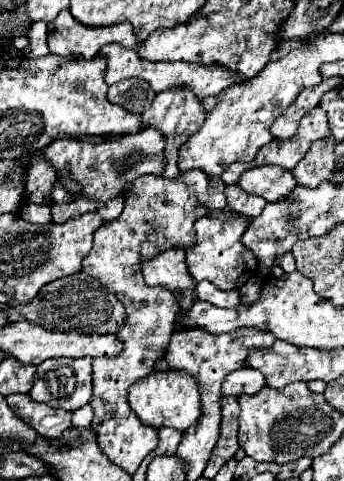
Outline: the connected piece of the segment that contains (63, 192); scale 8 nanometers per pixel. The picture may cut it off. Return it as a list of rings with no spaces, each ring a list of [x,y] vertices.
[[[57,179],[55,189],[53,189],[53,201],[55,201],[55,203],[67,203],[67,201],[73,201],[73,199],[77,199],[77,197],[71,197],[71,195],[67,193],[67,189],[63,187],[63,183]]]

